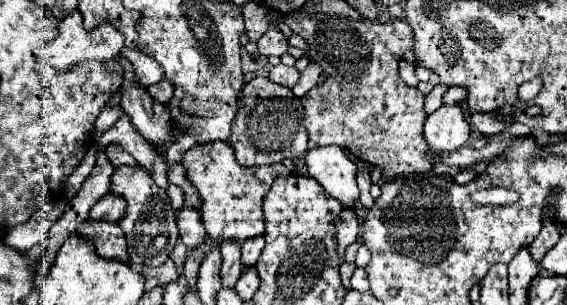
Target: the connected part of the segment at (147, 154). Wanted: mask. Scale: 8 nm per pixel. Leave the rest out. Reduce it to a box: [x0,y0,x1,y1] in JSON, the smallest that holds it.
[99,114,173,188]

